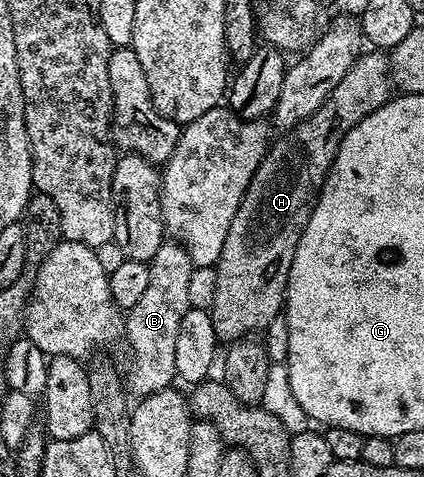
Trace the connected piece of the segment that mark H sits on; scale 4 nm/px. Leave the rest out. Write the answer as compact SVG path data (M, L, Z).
M378 50L363 51L352 66L352 70L348 70L348 74L340 78L340 86L332 90L324 106L320 106L320 110L316 110L312 118L289 129L283 135L286 136L283 140L273 141L266 157L260 162L256 174L252 174L248 190L236 210L236 218L232 218L232 226L228 226L228 238L224 238L224 250L220 250L220 258L214 265L216 298L212 298L212 306L208 311L219 341L240 340L247 334L264 330L274 318L283 315L286 283L294 251L304 234L304 226L308 226L308 218L312 218L314 204L318 201L320 190L336 158L336 150L344 134L348 134L348 130L352 130L356 122L372 114L372 110L384 106L390 99L392 99L392 81L389 59Z

